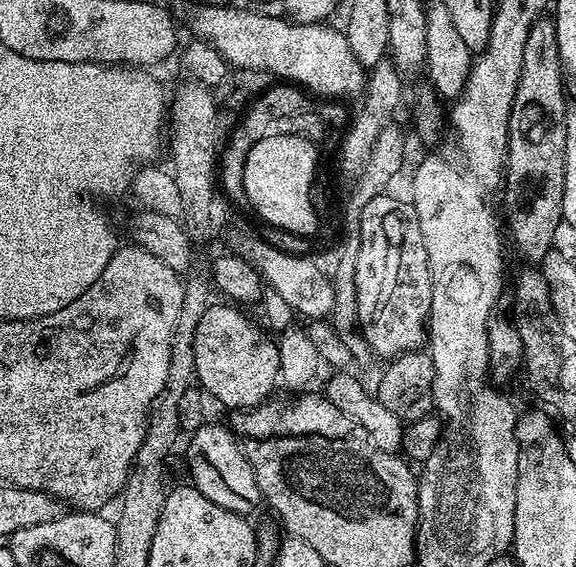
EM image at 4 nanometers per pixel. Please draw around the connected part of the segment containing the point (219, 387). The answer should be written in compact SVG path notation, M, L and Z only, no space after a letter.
M233 304L225 305L229 306L209 306L195 328L194 375L200 389L215 401L230 406L230 411L252 410L254 406L270 401L272 394L269 393L278 389L278 343L241 311L244 309Z

